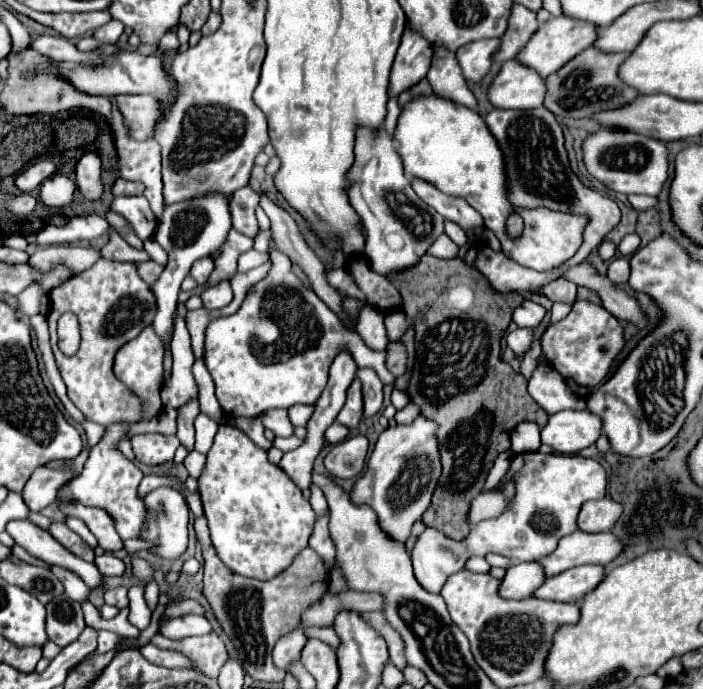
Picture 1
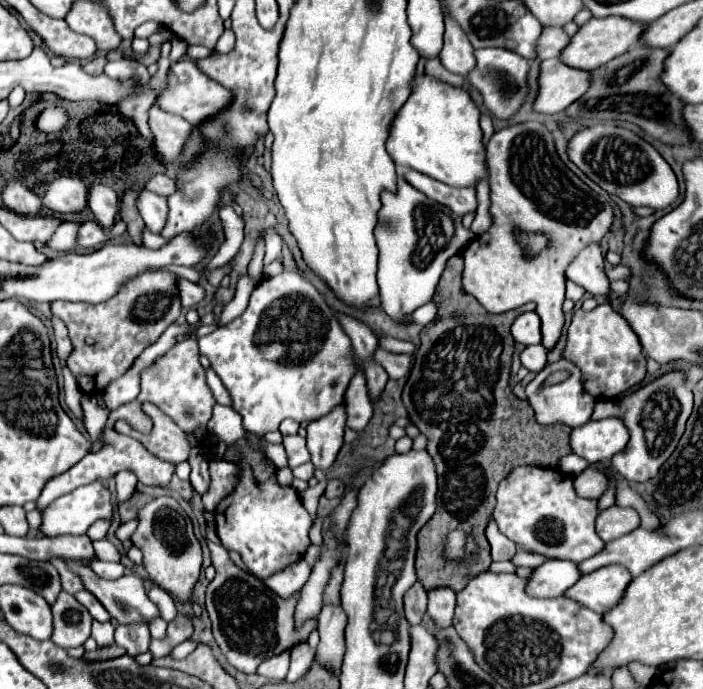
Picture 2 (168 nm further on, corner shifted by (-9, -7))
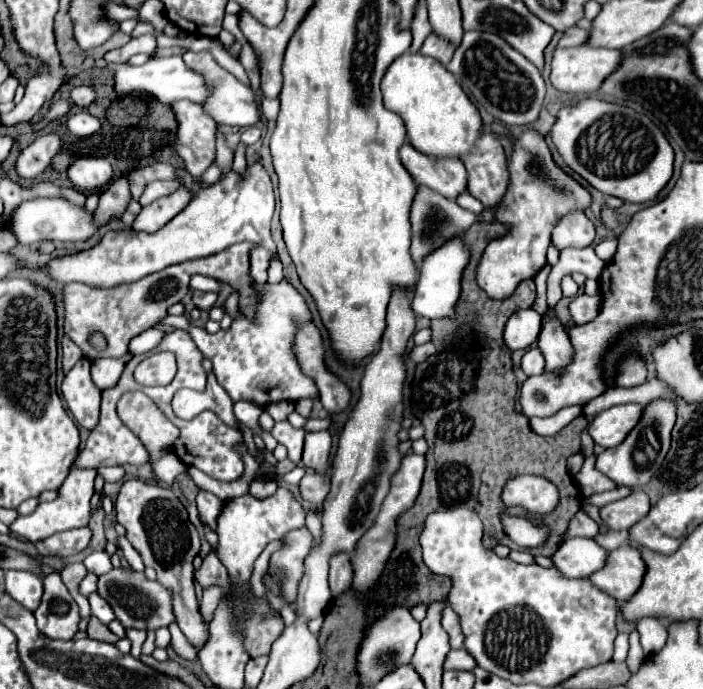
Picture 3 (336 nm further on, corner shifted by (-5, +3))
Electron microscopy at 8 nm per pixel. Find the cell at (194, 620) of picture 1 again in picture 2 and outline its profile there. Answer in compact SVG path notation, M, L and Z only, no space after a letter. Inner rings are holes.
M184 640L182 644L178 644L178 646L172 650L172 656L174 656L174 658L184 658L184 656L188 656L190 652L194 652L196 646L198 646L196 640Z

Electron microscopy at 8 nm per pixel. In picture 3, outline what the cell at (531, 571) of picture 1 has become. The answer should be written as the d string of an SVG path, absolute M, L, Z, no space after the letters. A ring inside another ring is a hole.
M568 538L552 556L556 568L568 578L588 578L604 568L608 552L592 538Z

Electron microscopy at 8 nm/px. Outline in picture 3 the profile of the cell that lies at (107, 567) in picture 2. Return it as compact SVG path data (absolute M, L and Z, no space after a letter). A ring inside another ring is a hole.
M92 552L90 556L84 558L84 566L88 568L88 572L96 576L108 574L112 570L112 562L110 562L110 556L106 556L106 552Z

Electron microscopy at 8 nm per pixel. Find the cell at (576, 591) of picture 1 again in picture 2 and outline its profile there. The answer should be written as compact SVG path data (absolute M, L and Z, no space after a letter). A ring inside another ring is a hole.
M604 566L584 574L580 582L568 590L566 598L572 598L594 612L604 614L622 598L630 580L632 576L624 566Z

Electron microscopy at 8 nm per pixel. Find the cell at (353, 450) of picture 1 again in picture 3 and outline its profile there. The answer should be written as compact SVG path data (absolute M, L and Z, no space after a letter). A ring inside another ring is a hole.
M306 472L306 476L300 480L300 498L310 504L320 504L330 490L330 478L314 476L314 472Z

